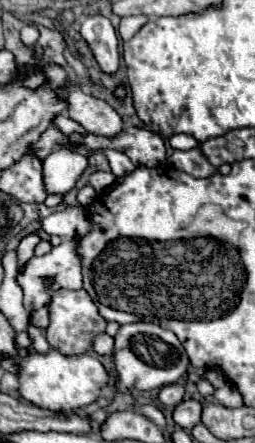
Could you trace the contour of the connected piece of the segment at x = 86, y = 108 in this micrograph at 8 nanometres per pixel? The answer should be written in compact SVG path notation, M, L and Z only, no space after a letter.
M69 86L59 90L59 98L69 104L69 118L77 120L89 134L113 138L123 130L121 116L105 102L93 96L87 96L79 86Z

